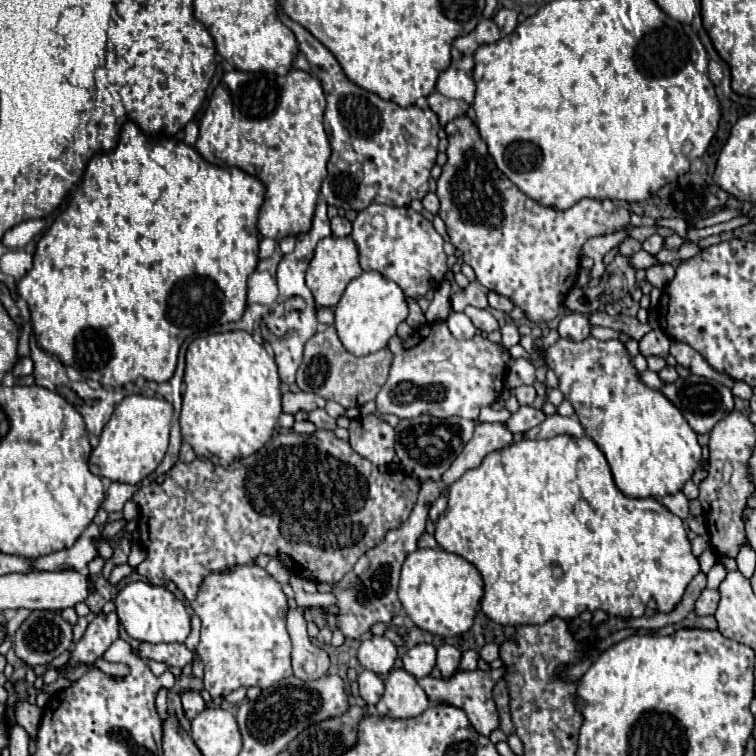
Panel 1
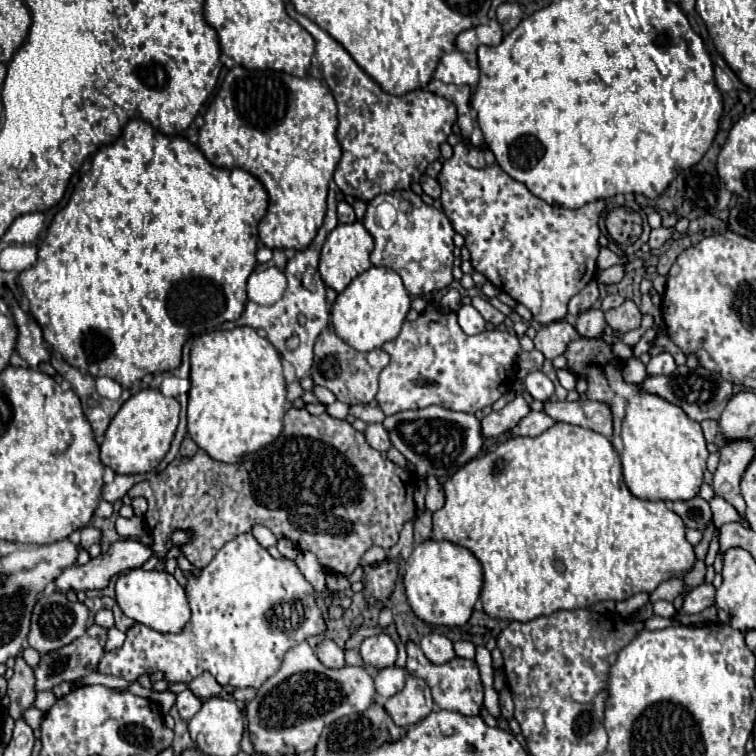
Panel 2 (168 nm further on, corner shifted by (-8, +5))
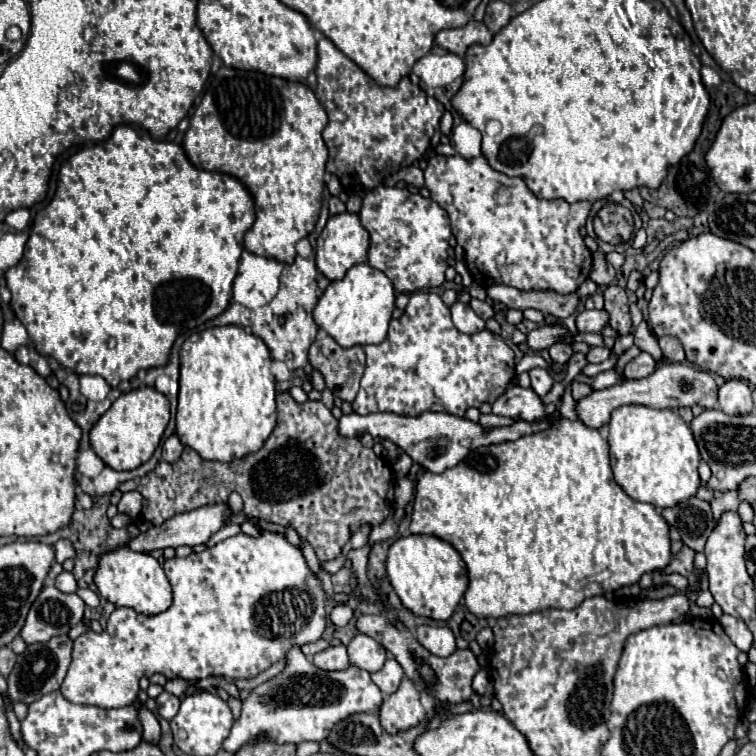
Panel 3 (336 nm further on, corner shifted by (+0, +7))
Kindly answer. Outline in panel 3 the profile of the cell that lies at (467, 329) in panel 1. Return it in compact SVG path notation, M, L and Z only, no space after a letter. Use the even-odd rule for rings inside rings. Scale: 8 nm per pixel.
M456 302L452 308L452 320L454 320L454 326L464 332L464 334L474 334L474 332L480 332L484 330L484 320L480 320L474 310L470 308L470 304L462 304L462 302Z

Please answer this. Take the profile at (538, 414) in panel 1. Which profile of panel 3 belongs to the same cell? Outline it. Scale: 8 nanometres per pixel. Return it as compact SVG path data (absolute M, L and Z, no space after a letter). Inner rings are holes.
M660 364L656 372L652 372L652 376L640 380L626 380L614 384L612 388L592 392L590 396L578 400L578 414L586 426L600 430L610 420L612 410L624 404L644 404L652 408L678 408L678 406L690 408L692 404L700 404L702 408L716 408L718 384L710 372L692 368L688 364Z

